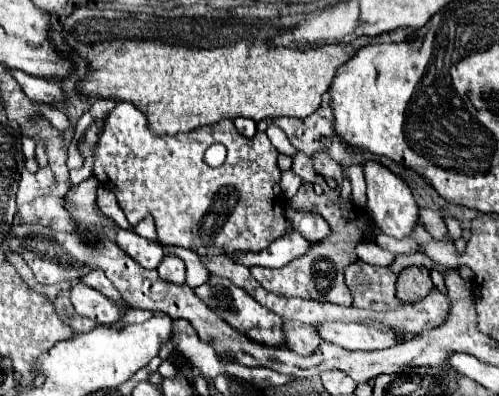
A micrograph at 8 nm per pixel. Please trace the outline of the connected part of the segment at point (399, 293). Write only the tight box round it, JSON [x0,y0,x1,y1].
[396,267,434,303]

